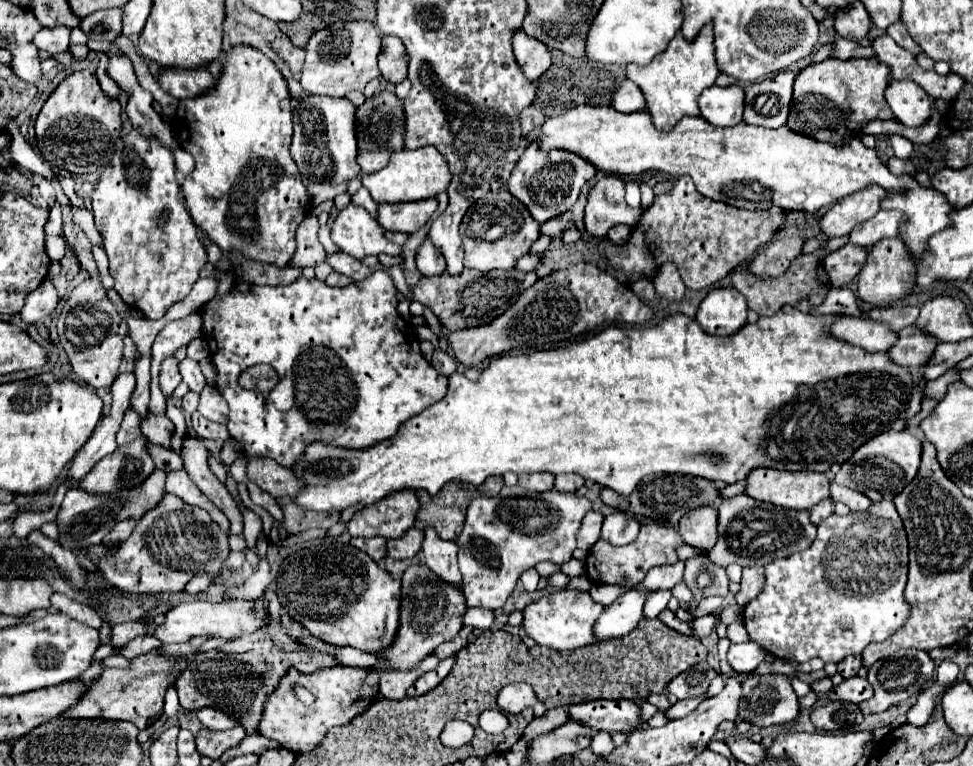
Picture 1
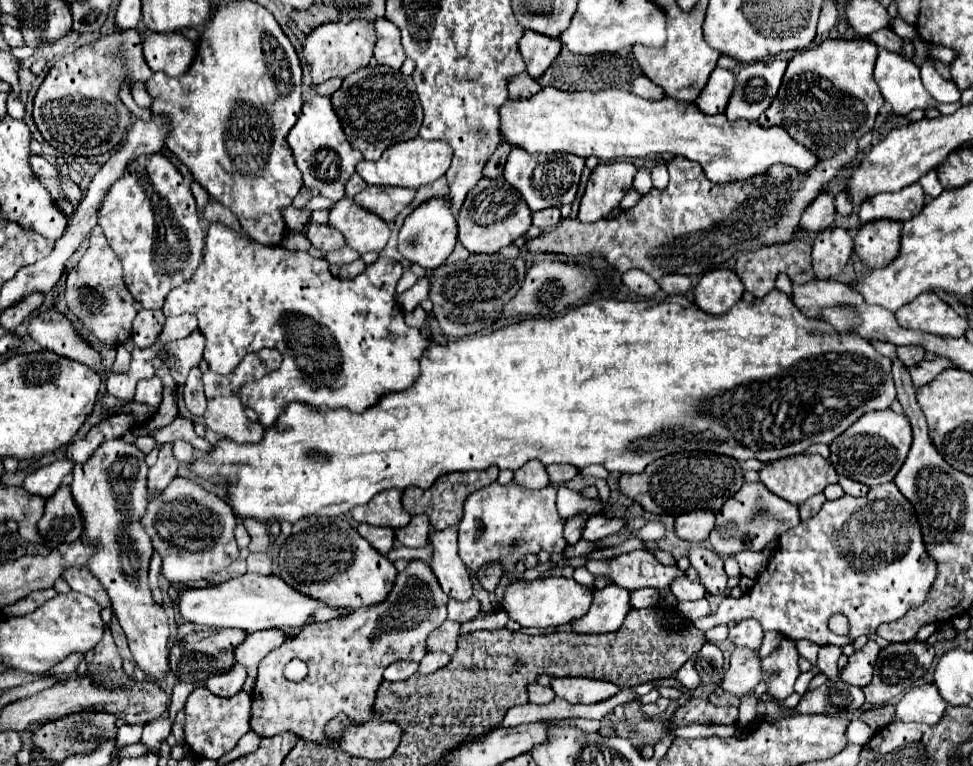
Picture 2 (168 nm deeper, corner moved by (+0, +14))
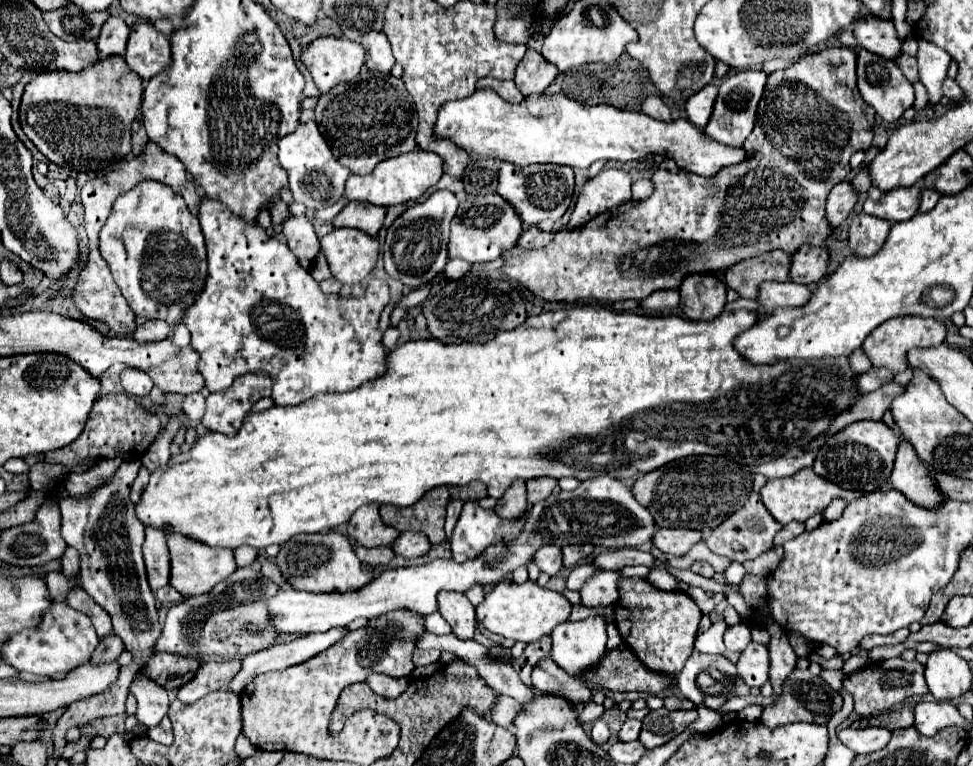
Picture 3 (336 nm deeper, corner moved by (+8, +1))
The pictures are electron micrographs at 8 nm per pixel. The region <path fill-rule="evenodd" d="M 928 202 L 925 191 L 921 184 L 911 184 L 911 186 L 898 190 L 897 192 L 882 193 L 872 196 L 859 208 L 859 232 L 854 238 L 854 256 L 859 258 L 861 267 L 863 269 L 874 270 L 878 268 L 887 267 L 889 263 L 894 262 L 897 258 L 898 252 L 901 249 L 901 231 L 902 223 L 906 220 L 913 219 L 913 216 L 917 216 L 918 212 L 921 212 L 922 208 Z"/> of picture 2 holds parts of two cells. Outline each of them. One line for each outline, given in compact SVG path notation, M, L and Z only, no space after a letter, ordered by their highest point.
M911 184L897 192L870 197L859 208L859 222L862 225L872 223L874 220L895 220L897 223L904 223L917 216L927 202L921 184Z
M874 220L872 223L861 225L854 238L854 256L859 258L863 269L874 270L887 267L894 262L901 249L902 223L895 220Z

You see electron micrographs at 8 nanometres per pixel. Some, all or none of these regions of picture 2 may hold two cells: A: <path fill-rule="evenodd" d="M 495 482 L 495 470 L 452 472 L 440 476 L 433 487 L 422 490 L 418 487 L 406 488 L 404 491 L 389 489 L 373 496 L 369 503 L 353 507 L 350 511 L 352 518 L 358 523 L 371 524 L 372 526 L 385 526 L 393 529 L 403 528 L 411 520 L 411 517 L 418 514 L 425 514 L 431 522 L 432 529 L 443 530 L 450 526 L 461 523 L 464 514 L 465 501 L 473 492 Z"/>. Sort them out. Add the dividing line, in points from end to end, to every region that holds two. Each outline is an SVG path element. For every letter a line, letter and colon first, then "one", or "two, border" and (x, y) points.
A: two, border (403, 491), (401, 505), (412, 516)

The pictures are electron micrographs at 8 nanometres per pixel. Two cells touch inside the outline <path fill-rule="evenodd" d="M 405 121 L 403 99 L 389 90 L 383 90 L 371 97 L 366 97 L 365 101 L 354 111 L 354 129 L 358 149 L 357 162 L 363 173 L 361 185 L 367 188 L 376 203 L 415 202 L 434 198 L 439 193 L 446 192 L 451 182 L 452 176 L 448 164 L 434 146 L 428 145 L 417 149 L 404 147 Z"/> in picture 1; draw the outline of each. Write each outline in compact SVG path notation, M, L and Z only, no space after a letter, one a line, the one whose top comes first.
M389 90L366 97L354 111L354 129L357 137L357 162L362 173L379 172L387 166L390 156L404 148L405 109L403 99Z
M434 146L410 149L404 147L390 156L385 168L374 173L363 173L361 185L370 192L376 203L415 202L434 198L446 192L452 176L445 158Z

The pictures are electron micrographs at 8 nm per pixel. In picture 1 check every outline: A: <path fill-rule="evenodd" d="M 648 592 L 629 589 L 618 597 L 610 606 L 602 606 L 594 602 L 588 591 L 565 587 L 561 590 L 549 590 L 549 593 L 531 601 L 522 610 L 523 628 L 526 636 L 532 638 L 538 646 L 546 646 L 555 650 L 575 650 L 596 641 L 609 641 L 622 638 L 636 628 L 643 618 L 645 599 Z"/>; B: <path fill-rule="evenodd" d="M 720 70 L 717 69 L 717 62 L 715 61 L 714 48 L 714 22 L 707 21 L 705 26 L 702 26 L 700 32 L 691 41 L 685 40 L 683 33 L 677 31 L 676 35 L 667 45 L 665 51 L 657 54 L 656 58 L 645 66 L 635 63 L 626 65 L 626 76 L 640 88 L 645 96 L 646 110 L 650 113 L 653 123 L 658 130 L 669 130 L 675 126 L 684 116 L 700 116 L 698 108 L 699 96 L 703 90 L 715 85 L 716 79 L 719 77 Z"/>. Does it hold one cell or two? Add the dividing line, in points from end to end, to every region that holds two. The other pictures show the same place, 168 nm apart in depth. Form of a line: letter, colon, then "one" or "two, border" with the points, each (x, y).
A: two, border (604, 607), (592, 625), (592, 634), (596, 640)
B: one

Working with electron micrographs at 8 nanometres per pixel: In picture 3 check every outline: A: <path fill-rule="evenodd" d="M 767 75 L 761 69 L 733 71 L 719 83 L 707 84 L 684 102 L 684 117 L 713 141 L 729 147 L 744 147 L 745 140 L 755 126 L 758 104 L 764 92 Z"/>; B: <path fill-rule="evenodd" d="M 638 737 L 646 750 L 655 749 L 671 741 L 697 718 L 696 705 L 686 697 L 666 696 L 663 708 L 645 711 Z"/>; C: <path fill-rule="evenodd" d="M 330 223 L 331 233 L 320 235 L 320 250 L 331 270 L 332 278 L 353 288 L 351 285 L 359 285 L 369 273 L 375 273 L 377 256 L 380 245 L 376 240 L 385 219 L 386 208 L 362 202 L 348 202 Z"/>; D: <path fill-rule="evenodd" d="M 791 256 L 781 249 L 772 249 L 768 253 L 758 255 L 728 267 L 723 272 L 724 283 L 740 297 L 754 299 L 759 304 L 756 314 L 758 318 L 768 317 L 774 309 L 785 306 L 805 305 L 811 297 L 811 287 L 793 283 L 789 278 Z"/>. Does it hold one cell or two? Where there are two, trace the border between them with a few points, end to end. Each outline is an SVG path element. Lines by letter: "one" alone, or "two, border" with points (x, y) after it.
A: two, border (717, 83), (717, 94), (710, 117), (702, 130)
B: two, border (664, 706), (670, 709), (695, 709)
C: two, border (331, 228), (358, 228), (375, 238)
D: two, border (789, 280), (763, 280), (758, 285), (755, 299)

